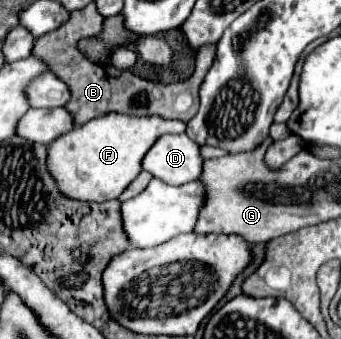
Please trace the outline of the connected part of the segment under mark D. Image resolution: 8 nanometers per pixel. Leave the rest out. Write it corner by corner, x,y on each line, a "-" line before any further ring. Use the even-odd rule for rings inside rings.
187,134
161,136
143,158
143,170
175,186
197,180
201,176
201,166
201,148

